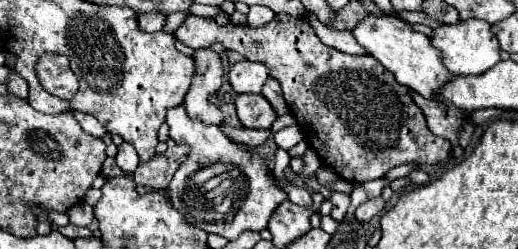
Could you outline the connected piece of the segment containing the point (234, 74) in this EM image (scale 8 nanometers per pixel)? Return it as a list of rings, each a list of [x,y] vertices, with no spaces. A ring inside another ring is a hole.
[[[248,60],[236,62],[234,66],[230,66],[230,72],[228,72],[228,80],[238,94],[244,94],[244,92],[258,94],[266,78],[268,78],[268,68],[260,62],[248,62]]]

